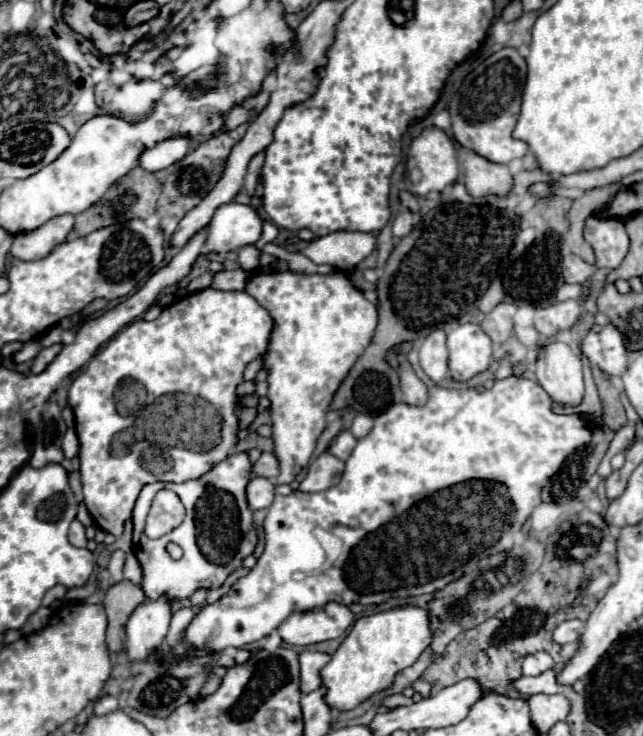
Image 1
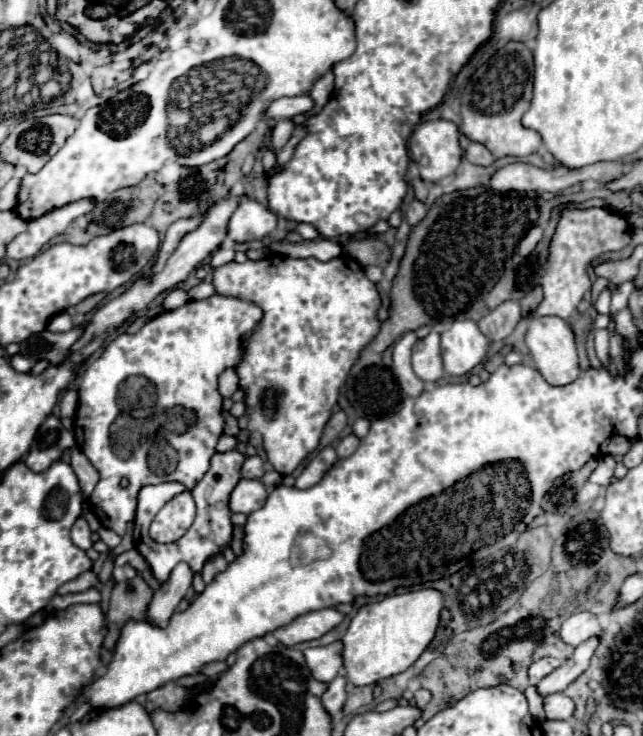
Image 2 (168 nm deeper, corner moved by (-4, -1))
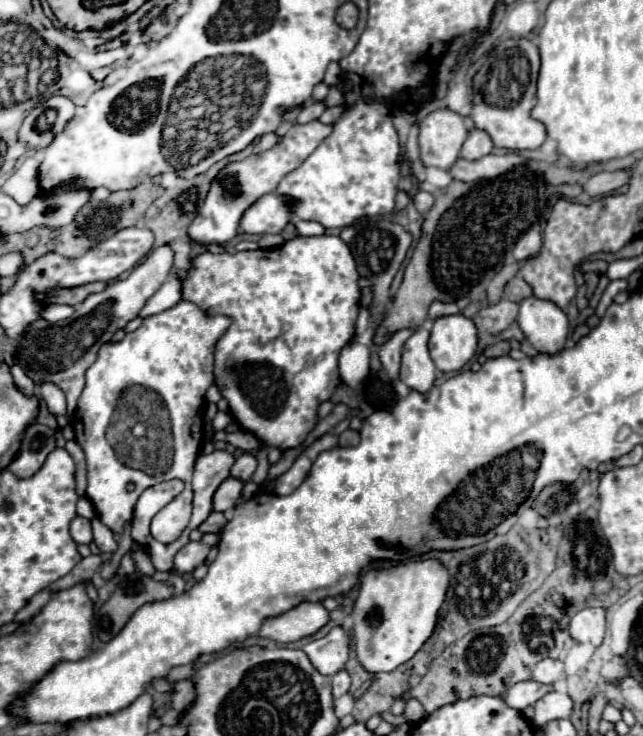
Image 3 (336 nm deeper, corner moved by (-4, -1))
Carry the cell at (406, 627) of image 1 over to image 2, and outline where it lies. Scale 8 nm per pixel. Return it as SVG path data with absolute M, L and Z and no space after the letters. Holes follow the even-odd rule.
M431 587L403 595L387 595L383 601L363 605L343 635L343 663L349 683L359 687L373 685L379 679L409 669L435 637L441 609L443 595Z

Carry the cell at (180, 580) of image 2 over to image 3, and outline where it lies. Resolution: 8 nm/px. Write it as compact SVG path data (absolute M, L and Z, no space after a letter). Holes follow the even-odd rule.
M205 535L201 543L189 543L185 545L173 561L173 575L187 575L193 573L193 569L197 565L201 565L211 549L211 545L215 545L219 541L219 535Z

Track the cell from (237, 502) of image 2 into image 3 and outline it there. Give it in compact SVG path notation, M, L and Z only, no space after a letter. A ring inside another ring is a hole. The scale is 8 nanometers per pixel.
M229 477L225 479L215 497L213 497L213 509L215 511L227 511L227 509L233 509L237 505L237 501L243 497L243 481L237 481L235 477Z

